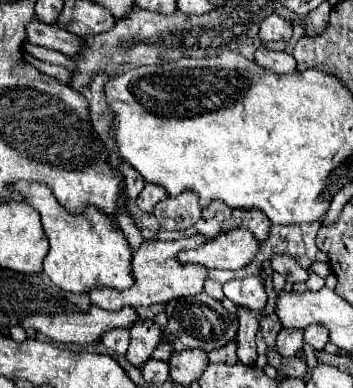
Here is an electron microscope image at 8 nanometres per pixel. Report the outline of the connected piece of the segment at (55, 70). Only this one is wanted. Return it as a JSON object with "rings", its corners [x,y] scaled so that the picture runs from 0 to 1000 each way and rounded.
{"rings":[[[65,137],[65,155],[71,162],[91,168],[119,188],[139,193],[144,198],[156,198],[173,214],[195,216],[201,209],[201,188],[198,183],[170,168],[139,165],[122,157],[113,157],[82,142],[79,137]]]}

